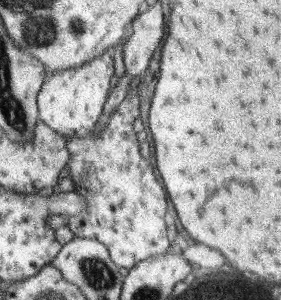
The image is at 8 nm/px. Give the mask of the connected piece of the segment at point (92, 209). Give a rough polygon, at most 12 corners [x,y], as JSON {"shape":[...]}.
{"shape":[[139,88],[68,138],[76,237],[127,270],[169,251],[168,193],[141,153]]}

